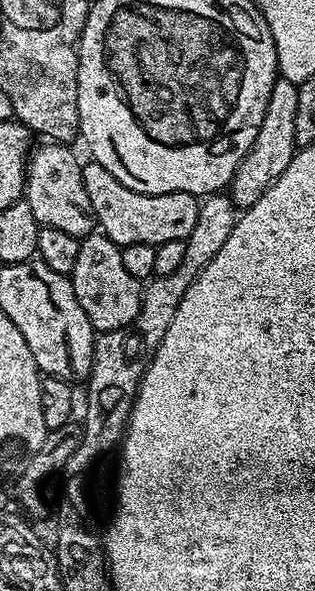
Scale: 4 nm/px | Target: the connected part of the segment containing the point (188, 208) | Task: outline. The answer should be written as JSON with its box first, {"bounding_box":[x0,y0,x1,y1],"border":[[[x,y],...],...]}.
{"bounding_box":[82,160,201,247],"border":[[[91,160],[83,163],[82,184],[86,184],[86,196],[90,196],[90,208],[96,217],[97,227],[116,246],[126,244],[150,244],[157,247],[170,240],[187,240],[198,224],[201,199],[190,192],[166,192],[143,194],[126,188],[102,164]]]}

